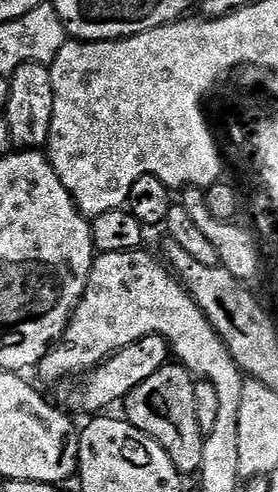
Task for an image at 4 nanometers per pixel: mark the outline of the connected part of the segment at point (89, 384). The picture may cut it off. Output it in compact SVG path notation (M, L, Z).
M164 337L137 339L126 345L121 351L117 351L112 357L107 358L106 361L101 362L96 369L91 370L82 379L76 380L79 382L75 386L71 386L71 383L60 386L58 404L72 414L102 414L104 411L110 410L107 409L110 405L115 405L118 401L120 404L133 390L141 387L141 383L145 383L145 379L149 379L149 375L157 375L157 371L161 371L161 367L168 364L171 356L171 347Z

